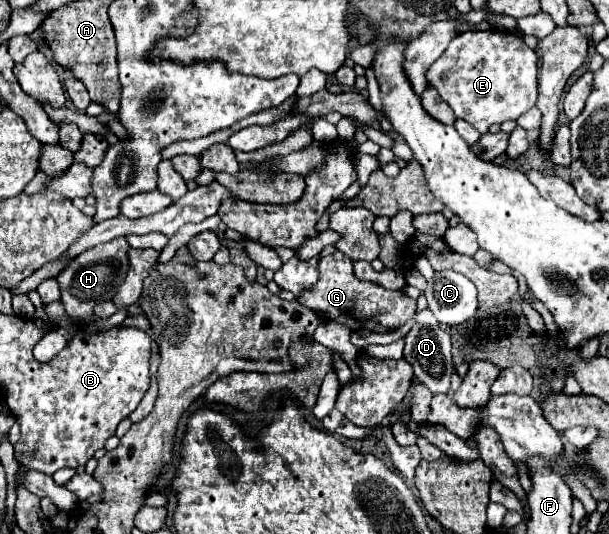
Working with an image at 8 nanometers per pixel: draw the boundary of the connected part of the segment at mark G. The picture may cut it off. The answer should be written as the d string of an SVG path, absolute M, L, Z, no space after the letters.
M335 251L321 257L319 261L319 281L300 294L296 300L307 309L323 315L327 321L349 327L351 331L373 331L373 333L393 333L405 321L415 317L417 301L411 299L405 291L391 291L373 281L361 281L353 273L353 261Z

